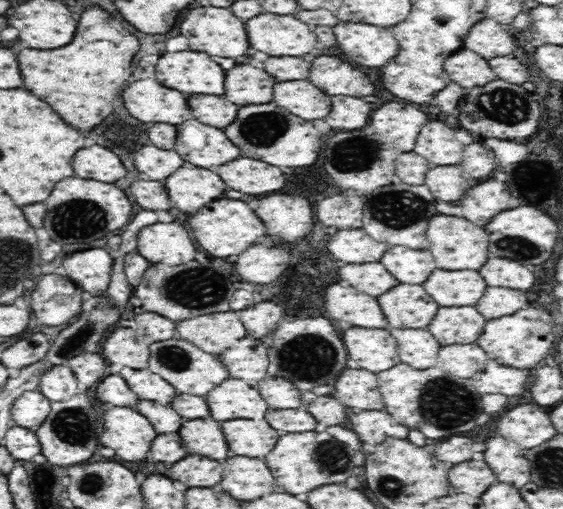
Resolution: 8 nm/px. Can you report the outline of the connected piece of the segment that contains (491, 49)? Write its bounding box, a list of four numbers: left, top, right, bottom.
[463,19,514,60]

